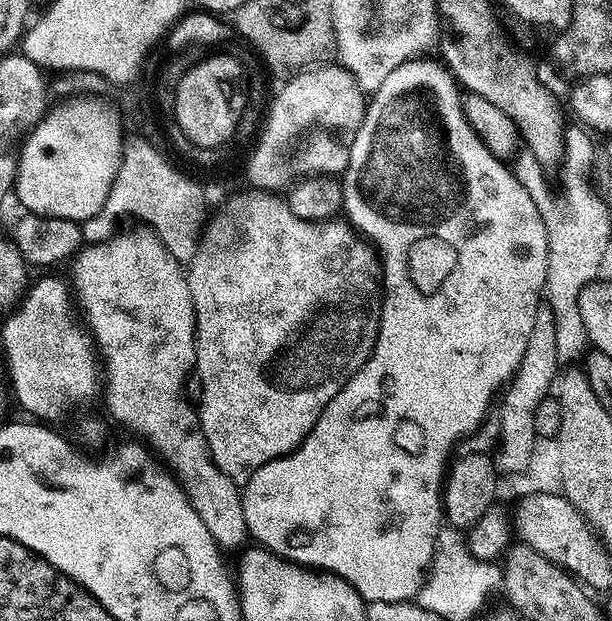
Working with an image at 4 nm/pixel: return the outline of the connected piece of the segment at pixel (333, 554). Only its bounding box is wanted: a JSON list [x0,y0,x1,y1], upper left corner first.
[240,58,549,602]

